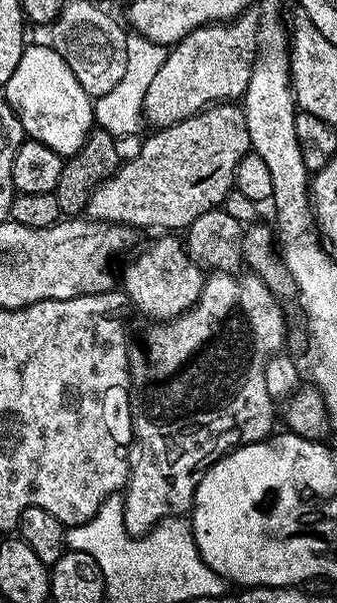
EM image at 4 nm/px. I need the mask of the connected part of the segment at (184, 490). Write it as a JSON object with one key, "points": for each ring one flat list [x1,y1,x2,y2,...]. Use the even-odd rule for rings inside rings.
{"points":[[210,273,206,275,206,284,194,306,187,309,183,315,174,319,154,321,142,335,142,344,136,346,130,353,130,381,132,384,132,432,138,438,138,460,133,460,130,468,130,478,124,488,124,525,129,535,140,536,154,530,163,519,173,519,187,514,194,506,194,494,202,480,202,472,217,459,222,459,228,452,235,451,249,443,260,443,269,440,274,427,275,400,271,398,265,380,265,366,271,356,276,356,283,350,286,343,286,315,282,312,279,296,270,291,268,285,258,275,246,273,242,280,234,279,230,273]]}

